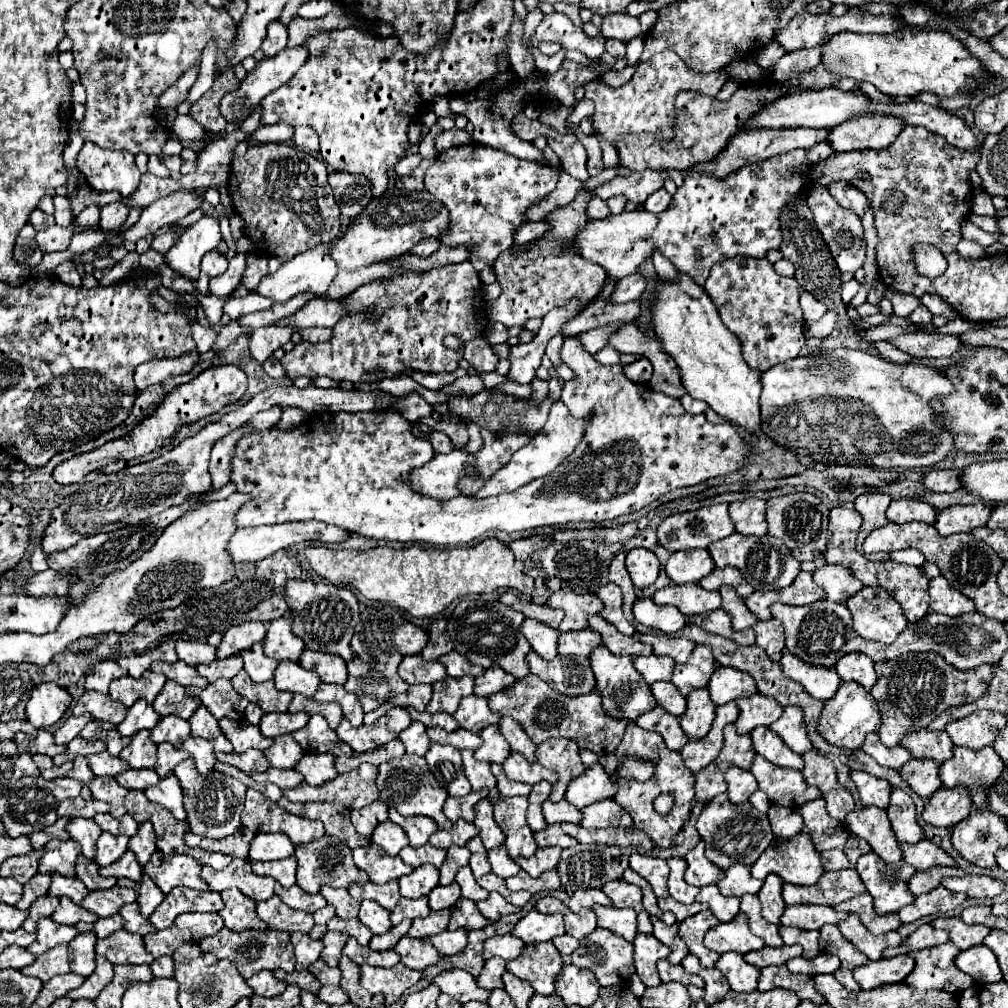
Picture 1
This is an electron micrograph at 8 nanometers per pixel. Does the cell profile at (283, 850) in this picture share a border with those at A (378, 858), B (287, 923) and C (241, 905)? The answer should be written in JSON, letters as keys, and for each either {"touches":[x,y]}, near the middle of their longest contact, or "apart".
{"A":"apart","B":"apart","C":"apart"}

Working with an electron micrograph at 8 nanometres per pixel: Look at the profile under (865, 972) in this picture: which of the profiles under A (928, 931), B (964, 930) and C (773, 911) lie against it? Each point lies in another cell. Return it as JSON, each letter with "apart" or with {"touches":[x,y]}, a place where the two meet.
{"A":{"touches":[895,955]},"B":"apart","C":"apart"}

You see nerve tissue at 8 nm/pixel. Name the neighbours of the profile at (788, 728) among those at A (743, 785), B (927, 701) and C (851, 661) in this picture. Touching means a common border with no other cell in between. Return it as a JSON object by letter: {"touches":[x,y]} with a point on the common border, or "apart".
{"A":"apart","B":"apart","C":"apart"}

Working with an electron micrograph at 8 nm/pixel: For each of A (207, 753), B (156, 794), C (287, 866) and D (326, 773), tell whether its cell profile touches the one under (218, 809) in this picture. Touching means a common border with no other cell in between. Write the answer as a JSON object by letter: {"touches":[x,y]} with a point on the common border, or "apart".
{"A":{"touches":[197,768]},"B":{"touches":[183,794]},"C":"apart","D":"apart"}

